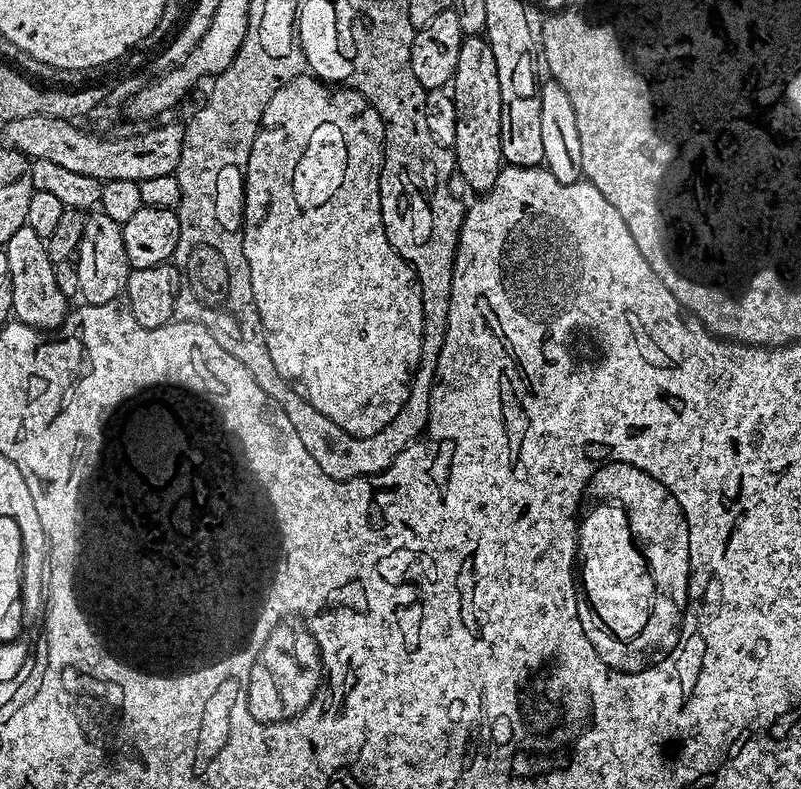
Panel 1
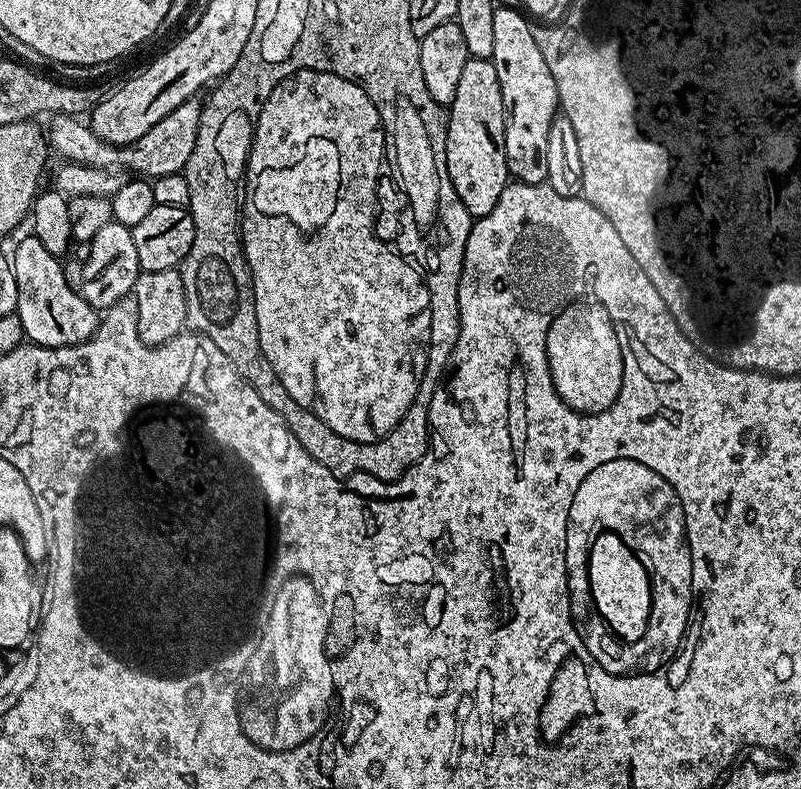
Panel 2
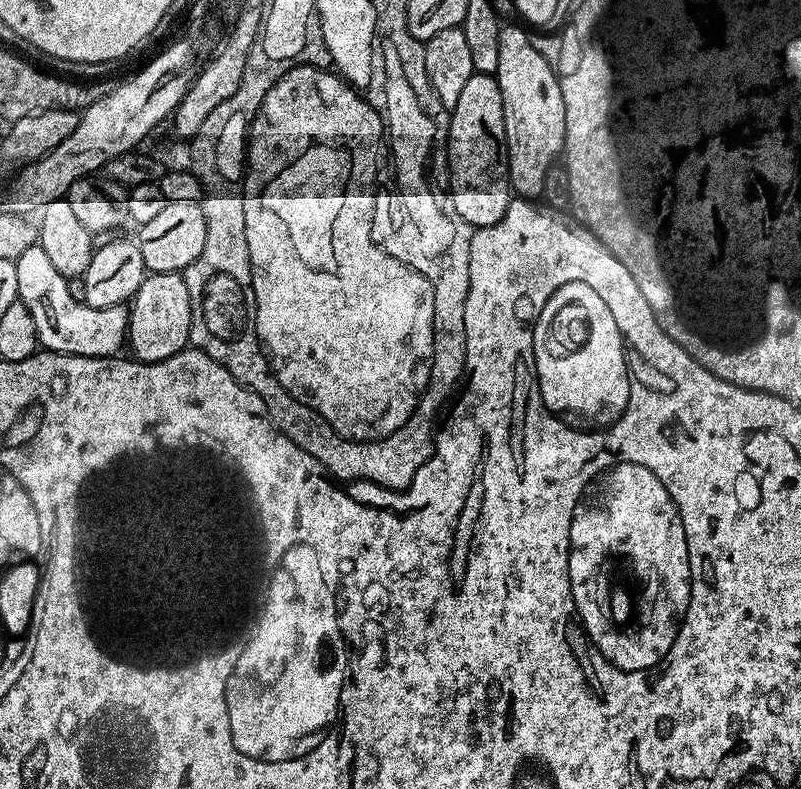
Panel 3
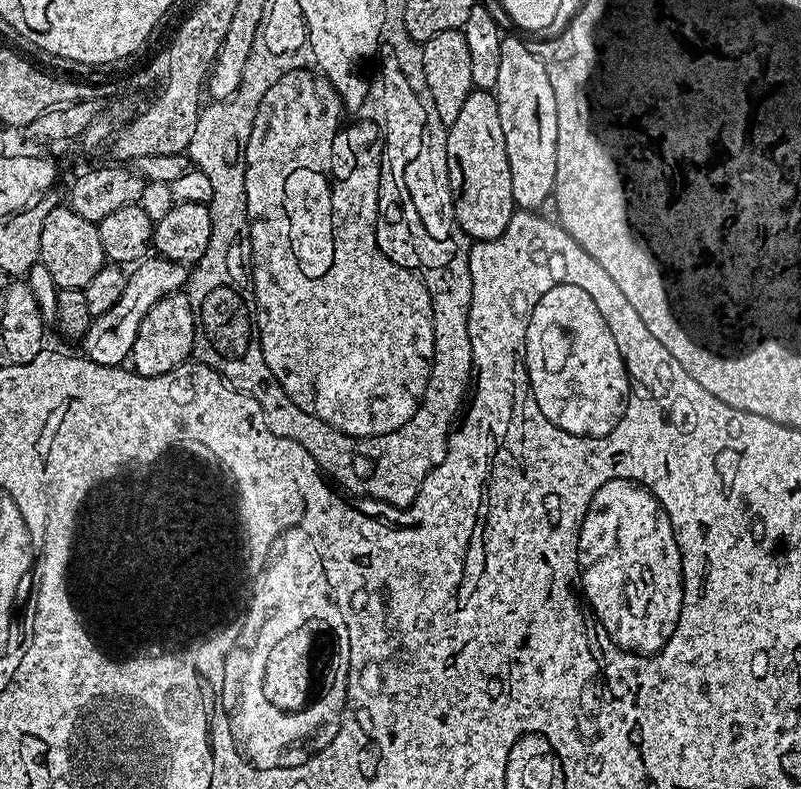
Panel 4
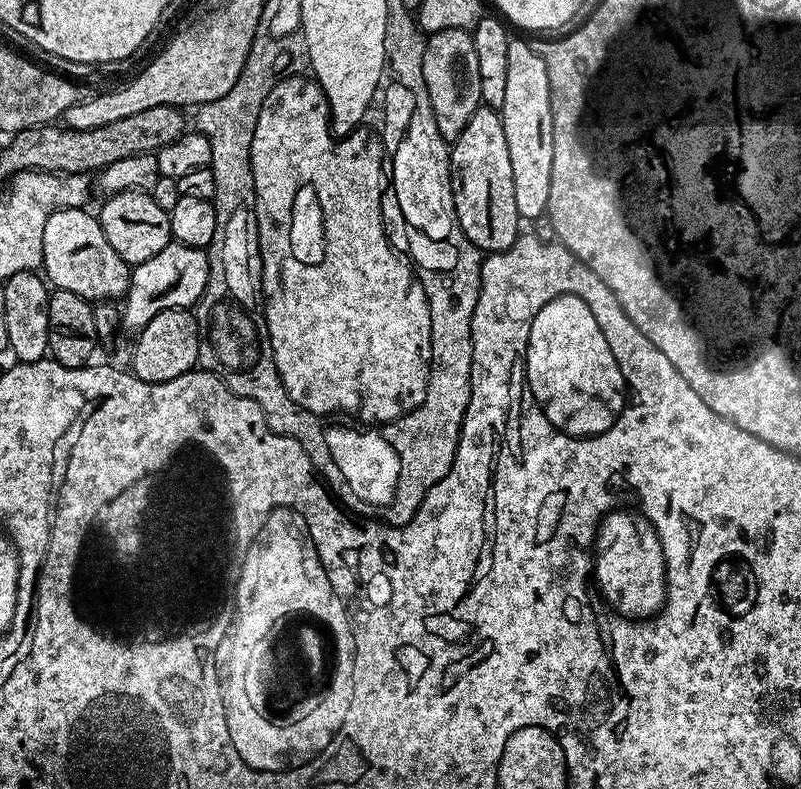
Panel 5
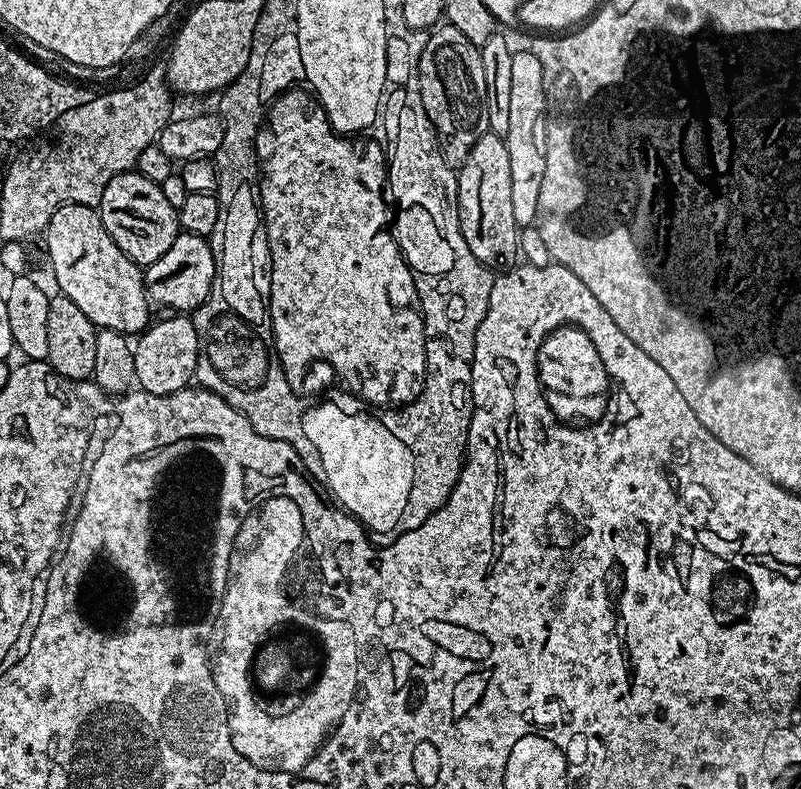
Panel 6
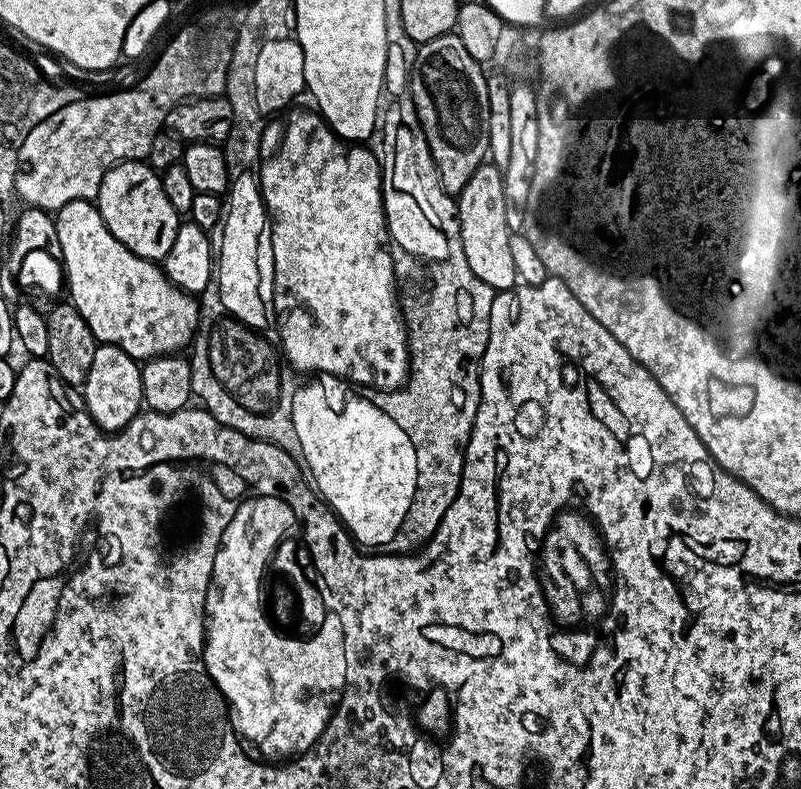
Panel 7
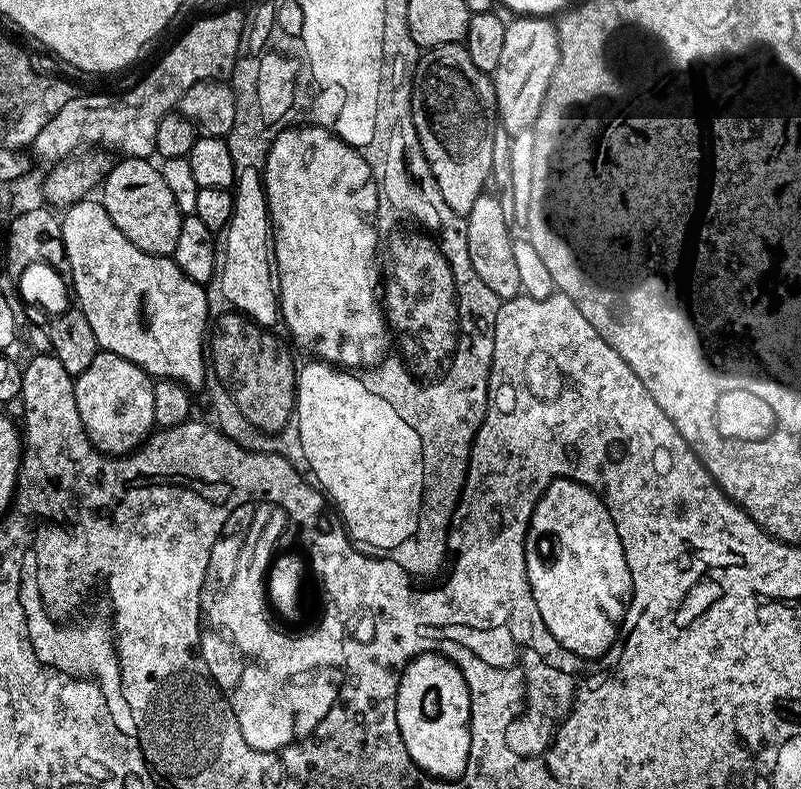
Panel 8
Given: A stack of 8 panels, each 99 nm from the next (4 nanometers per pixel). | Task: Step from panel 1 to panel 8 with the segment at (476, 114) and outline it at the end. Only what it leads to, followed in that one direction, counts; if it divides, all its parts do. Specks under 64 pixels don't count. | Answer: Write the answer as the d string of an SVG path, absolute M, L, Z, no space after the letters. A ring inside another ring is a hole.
M499 195L480 196L478 202L474 202L474 206L468 211L466 223L468 225L466 242L470 250L471 275L476 280L486 282L486 286L490 286L490 290L494 290L494 294L498 294L502 302L513 300L514 297L521 295L521 275L518 274L517 263L514 262L511 250L514 236L513 233L508 233L510 216L502 210Z

